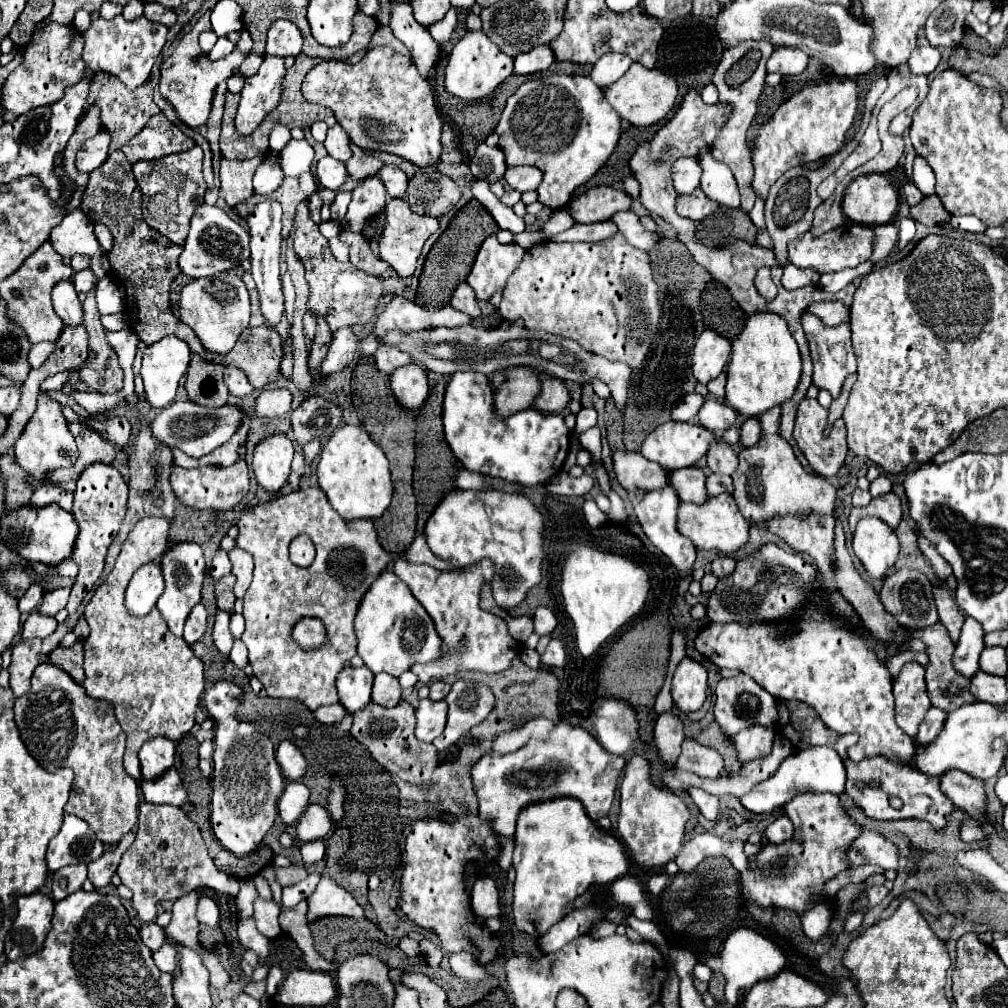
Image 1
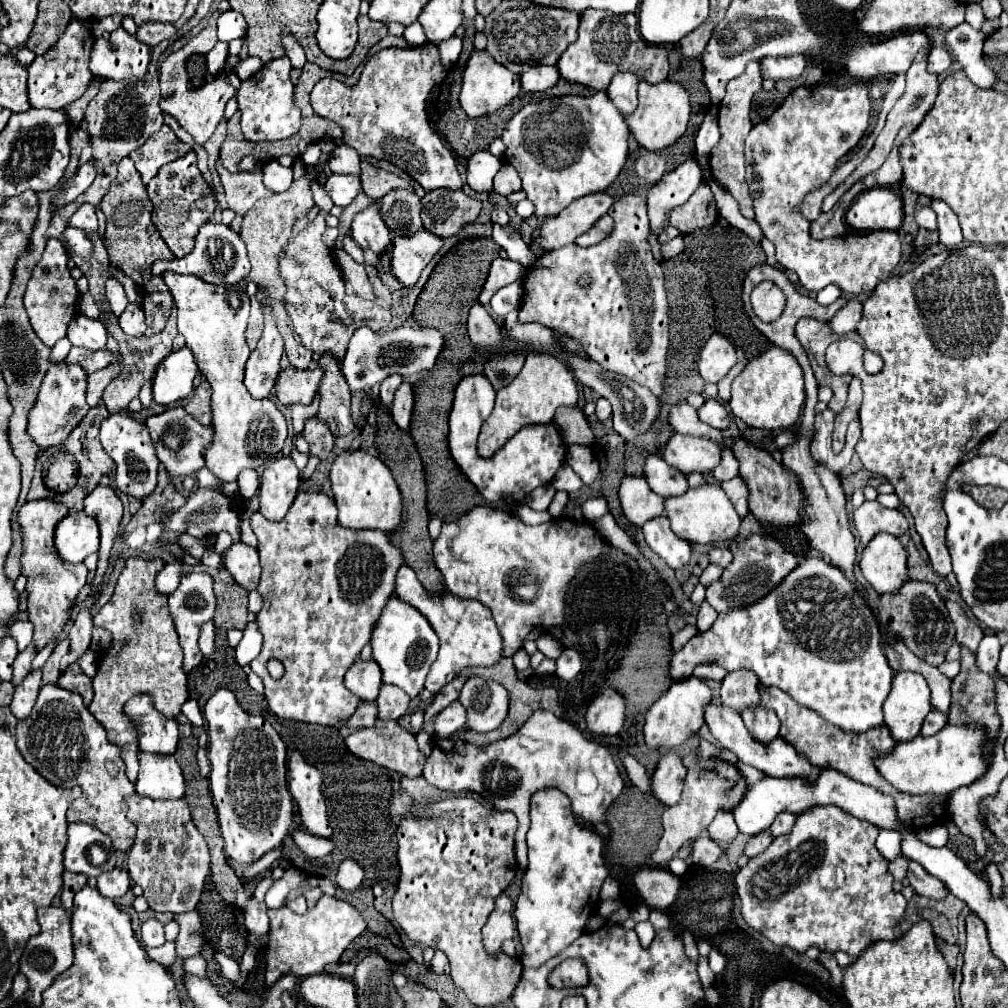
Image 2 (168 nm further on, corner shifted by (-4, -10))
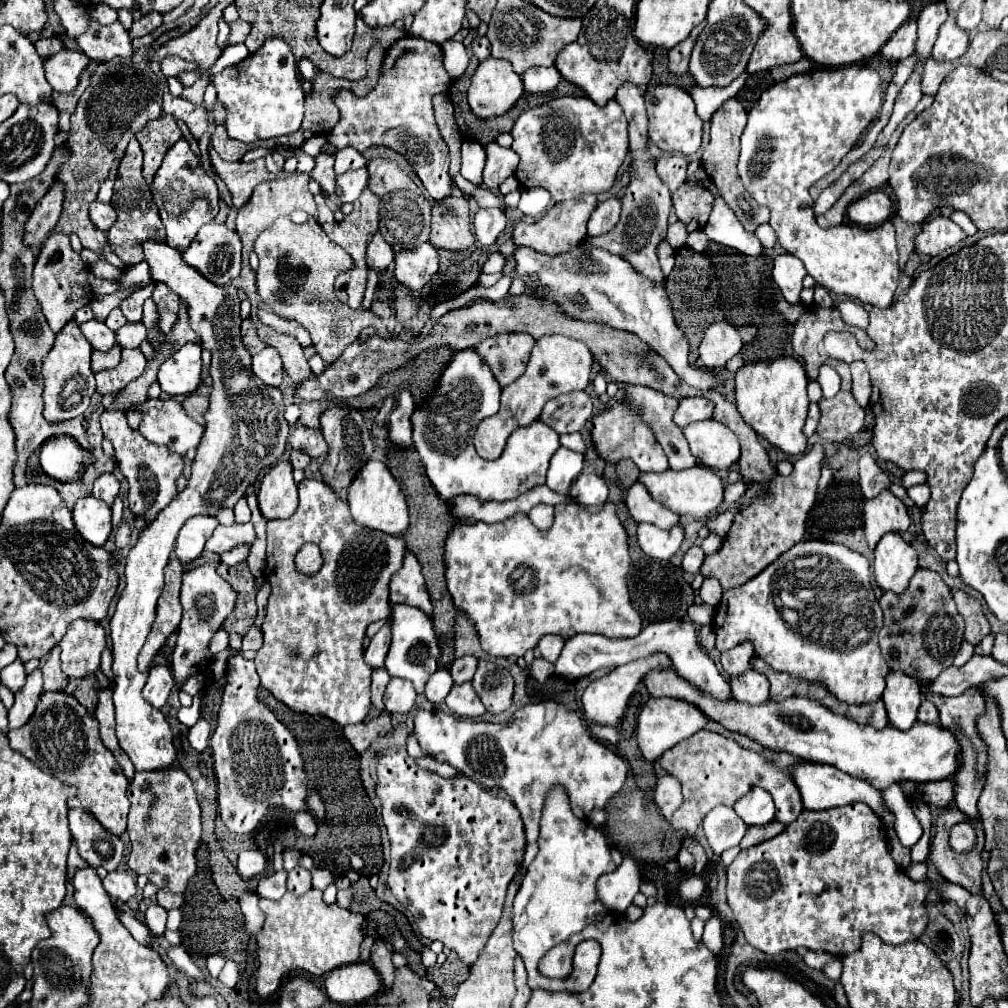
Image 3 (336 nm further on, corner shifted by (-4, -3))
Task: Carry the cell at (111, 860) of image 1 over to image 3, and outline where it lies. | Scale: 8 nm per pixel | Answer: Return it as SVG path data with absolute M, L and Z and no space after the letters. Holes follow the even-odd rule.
M121 869L109 871L107 877L103 879L103 887L115 901L127 901L137 893L135 877L129 871L121 871Z

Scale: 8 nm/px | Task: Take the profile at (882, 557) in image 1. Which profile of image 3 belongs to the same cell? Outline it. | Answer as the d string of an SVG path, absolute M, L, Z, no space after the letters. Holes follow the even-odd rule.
M887 533L873 551L873 569L883 591L903 593L917 571L917 551L899 533Z

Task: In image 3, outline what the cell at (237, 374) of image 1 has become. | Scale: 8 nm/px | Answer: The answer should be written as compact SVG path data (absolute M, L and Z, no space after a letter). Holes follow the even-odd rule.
M267 345L259 353L255 353L253 355L253 373L265 385L279 387L281 385L281 377L283 377L283 363L281 363L279 351L273 349L271 345Z

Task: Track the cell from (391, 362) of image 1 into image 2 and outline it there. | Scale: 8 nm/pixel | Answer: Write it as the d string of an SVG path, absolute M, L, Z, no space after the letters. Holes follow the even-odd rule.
M391 374L389 378L385 378L383 382L381 382L381 404L385 406L385 408L389 408L391 404L393 404L393 396L395 396L395 390L397 390L397 386L401 384L403 380L401 380L401 376L399 374Z

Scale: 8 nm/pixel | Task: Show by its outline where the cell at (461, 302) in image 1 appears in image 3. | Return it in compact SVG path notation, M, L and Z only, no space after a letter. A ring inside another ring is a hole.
M497 333L475 345L475 353L491 367L501 387L511 385L525 371L535 339L529 333Z

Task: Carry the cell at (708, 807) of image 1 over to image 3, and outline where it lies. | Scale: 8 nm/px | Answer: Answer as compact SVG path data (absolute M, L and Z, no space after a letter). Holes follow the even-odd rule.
M719 805L703 819L703 831L713 853L721 855L725 849L739 845L745 835L745 823L731 807Z

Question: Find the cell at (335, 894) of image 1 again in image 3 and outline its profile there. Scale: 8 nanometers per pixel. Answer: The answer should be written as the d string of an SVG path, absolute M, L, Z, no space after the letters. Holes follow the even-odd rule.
M311 889L303 897L285 893L285 897L281 897L279 901L259 899L259 907L265 913L265 925L261 935L257 937L259 997L269 997L271 993L275 993L281 979L291 971L307 971L319 977L359 959L359 945L363 941L361 925L365 921L365 915L343 909L337 903L327 905L321 891Z

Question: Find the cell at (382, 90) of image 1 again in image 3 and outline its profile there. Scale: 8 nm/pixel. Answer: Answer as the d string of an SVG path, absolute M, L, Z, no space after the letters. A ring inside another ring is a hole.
M407 35L385 51L377 85L369 91L369 95L357 97L347 89L337 89L331 93L331 101L341 111L341 119L327 139L335 149L355 147L363 153L369 147L383 145L401 153L423 181L427 193L439 201L451 195L447 173L449 153L443 137L439 135L431 101L435 95L443 93L449 83L451 77L443 67L443 49L431 41Z

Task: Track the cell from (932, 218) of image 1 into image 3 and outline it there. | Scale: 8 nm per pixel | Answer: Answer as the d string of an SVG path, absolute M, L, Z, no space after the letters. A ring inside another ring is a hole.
M893 217L891 223L897 229L897 247L899 247L899 265L905 267L907 257L911 255L911 251L915 249L915 237L921 233L923 225L909 225L905 221L901 221L899 217Z

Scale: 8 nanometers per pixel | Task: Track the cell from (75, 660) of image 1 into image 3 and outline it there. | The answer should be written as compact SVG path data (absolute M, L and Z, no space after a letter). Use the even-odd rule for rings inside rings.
M79 677L77 681L69 679L69 683L67 683L67 687L65 687L65 693L75 695L77 701L83 703L89 713L95 711L97 691L99 691L99 683L97 683L95 677Z

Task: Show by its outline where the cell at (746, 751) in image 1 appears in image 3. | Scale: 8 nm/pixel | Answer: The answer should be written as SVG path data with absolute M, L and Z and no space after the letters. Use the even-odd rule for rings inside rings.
M749 669L747 673L731 679L729 683L731 683L733 697L737 701L745 701L749 705L761 705L761 703L771 699L769 697L769 681L753 669Z

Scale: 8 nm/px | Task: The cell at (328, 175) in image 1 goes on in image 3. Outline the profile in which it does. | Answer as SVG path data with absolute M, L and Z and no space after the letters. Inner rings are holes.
M357 169L357 171L349 171L349 173L341 173L335 179L335 193L343 203L353 203L361 191L367 185L367 169Z

